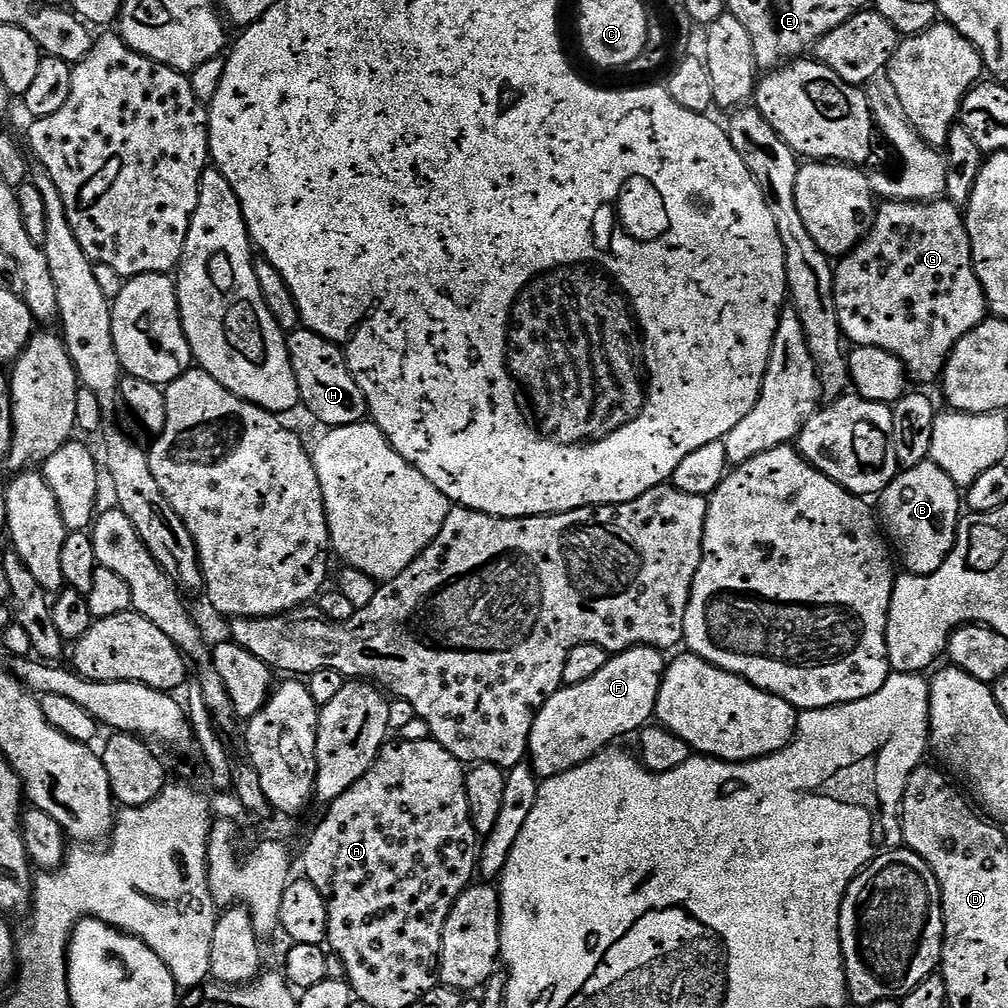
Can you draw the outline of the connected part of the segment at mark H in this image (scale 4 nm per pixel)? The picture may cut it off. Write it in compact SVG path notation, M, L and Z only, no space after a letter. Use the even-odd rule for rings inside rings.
M303 326L297 328L294 332L287 333L286 339L294 378L298 382L298 390L300 391L300 404L303 407L308 407L309 414L318 423L324 424L325 429L341 428L342 426L361 423L369 415L368 403L350 370L350 366L346 362L343 348L339 348L334 342L322 338L316 332L312 332L309 328Z

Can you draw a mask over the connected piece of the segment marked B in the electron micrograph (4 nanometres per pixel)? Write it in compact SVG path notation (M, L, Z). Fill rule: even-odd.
M931 460L903 469L878 497L878 516L909 575L929 576L942 566L956 544L962 496L948 474ZM897 548L897 549L896 549ZM899 552L900 556L899 556Z

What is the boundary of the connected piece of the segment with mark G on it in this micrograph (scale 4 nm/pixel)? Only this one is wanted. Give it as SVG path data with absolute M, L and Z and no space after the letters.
M947 198L929 200L927 202L913 202L911 200L890 200L881 203L875 209L872 223L868 225L867 232L860 239L860 243L851 252L839 257L835 261L833 276L833 304L837 308L840 329L844 331L844 339L849 345L865 348L874 346L878 350L886 350L894 354L904 363L904 369L908 371L909 377L920 384L928 384L931 380L939 381L944 374L944 367L954 350L954 346L970 330L974 330L989 315L988 300L984 296L982 286L976 277L976 271L972 265L972 247L968 231L964 225L961 209Z

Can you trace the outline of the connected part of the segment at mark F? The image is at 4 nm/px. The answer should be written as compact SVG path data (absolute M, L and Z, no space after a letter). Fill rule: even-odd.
M629 648L626 652L615 653L594 674L594 678L586 678L586 682L578 682L561 686L554 695L542 706L542 710L534 718L534 726L530 730L528 739L528 756L530 767L541 781L552 776L561 776L566 770L574 770L591 756L605 751L609 746L617 743L619 736L628 736L639 733L645 724L653 719L656 711L656 699L660 683L664 680L666 667L665 653L659 648Z

